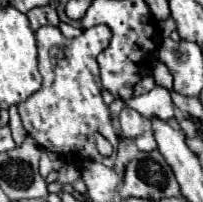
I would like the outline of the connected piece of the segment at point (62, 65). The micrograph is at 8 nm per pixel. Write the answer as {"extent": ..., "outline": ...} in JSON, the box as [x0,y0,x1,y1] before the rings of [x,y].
{"extent":[19,26,119,168],"outline":[[[41,26],[35,32],[39,48],[39,72],[43,76],[43,86],[27,100],[19,104],[19,114],[27,134],[45,150],[53,150],[65,156],[67,162],[91,160],[113,168],[115,156],[103,158],[95,148],[95,134],[103,134],[113,148],[119,144],[119,136],[113,128],[109,108],[101,98],[101,78],[97,66],[97,54],[109,44],[109,28],[93,26],[83,30],[77,38],[65,38],[55,26]]]}

